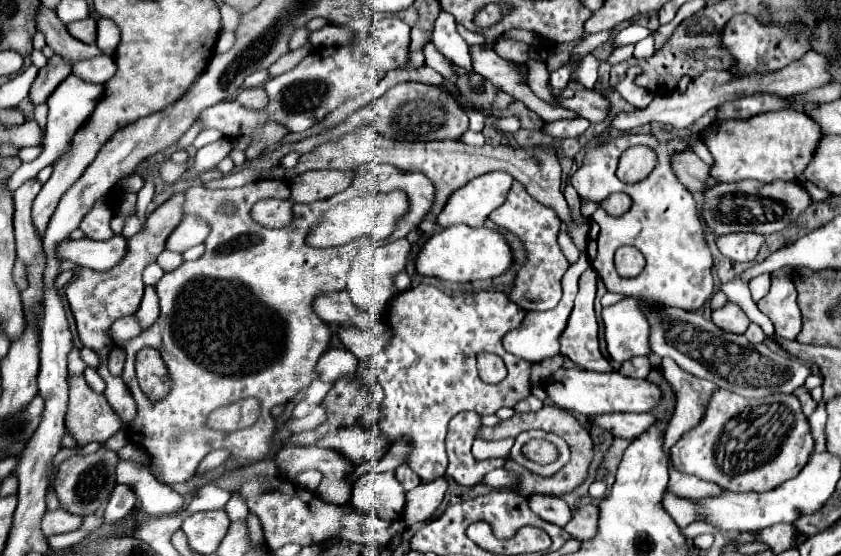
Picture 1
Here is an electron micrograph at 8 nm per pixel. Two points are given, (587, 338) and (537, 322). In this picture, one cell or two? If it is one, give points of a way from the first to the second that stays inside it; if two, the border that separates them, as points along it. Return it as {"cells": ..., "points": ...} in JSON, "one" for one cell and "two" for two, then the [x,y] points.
{"cells":"two","points":[[560,354],[559,338],[562,331],[566,328],[570,313],[572,312],[579,289],[579,278],[590,266]]}

